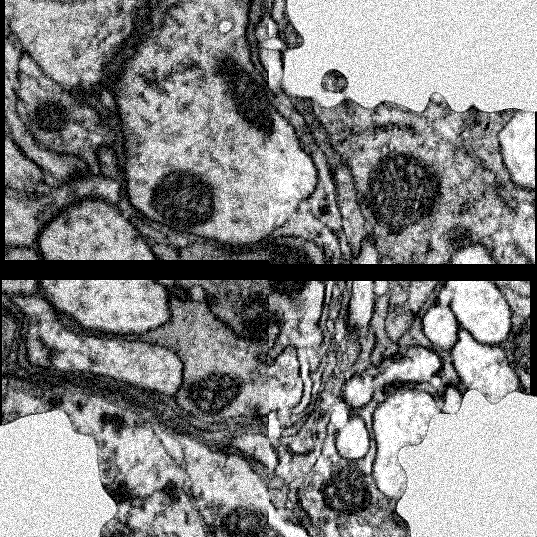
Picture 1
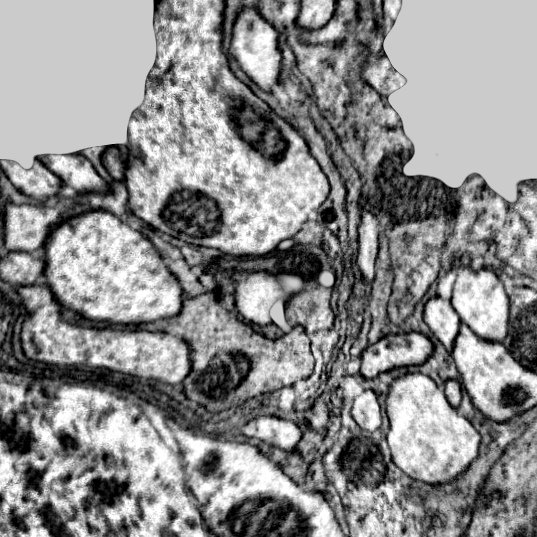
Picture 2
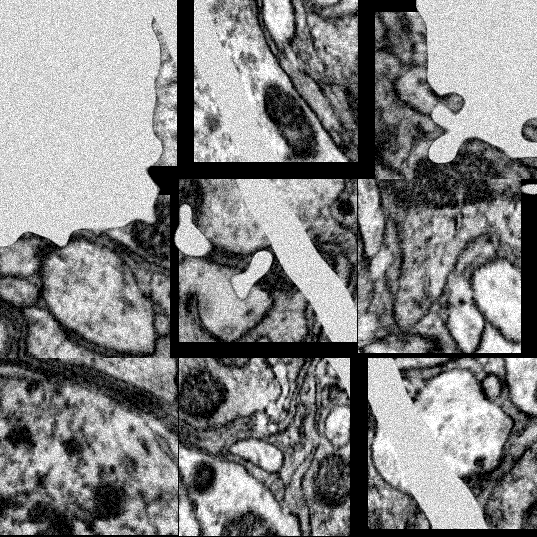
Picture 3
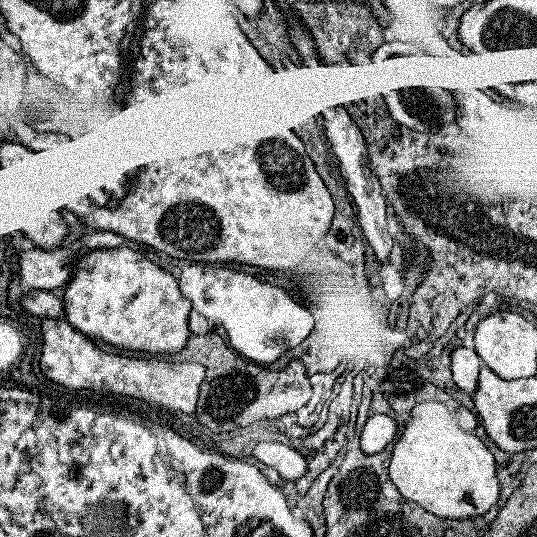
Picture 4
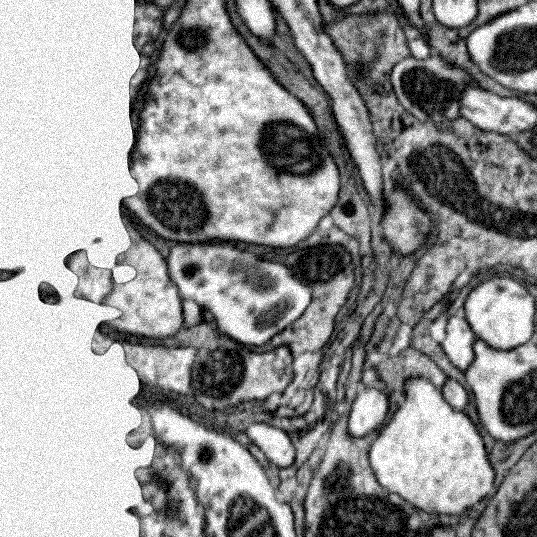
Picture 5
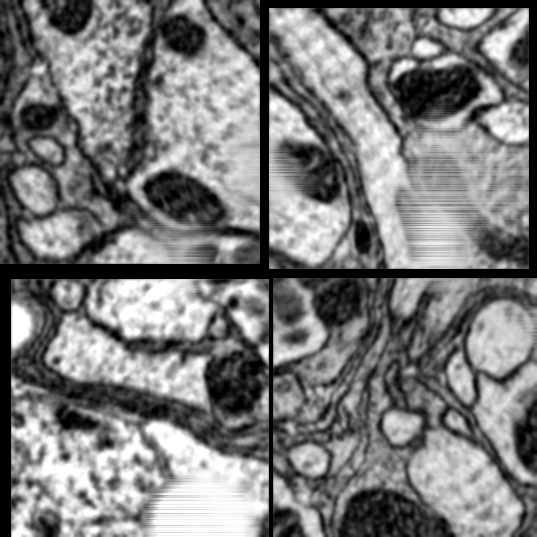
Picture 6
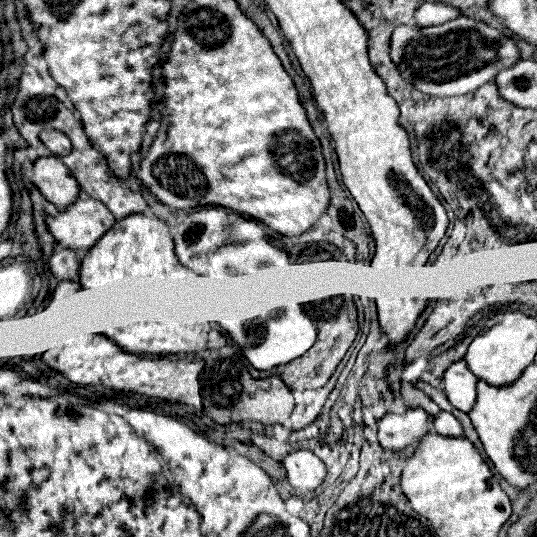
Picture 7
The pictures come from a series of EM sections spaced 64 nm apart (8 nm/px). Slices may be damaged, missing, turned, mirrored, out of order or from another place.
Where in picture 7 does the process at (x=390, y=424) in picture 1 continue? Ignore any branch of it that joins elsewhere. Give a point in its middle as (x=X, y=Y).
(x=447, y=481)

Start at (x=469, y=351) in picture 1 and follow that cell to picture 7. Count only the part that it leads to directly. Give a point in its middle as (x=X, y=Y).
(x=530, y=429)

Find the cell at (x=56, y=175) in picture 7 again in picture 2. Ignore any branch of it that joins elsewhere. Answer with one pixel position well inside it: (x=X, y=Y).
(x=37, y=182)

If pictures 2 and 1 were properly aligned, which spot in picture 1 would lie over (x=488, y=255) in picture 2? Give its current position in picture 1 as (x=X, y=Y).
(x=496, y=254)

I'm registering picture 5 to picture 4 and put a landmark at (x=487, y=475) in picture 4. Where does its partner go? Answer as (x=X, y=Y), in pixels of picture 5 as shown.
(x=474, y=459)

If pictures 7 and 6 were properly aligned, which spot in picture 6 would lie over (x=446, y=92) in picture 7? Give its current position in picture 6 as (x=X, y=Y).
(x=445, y=126)

